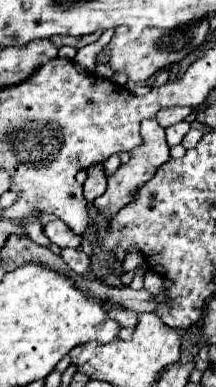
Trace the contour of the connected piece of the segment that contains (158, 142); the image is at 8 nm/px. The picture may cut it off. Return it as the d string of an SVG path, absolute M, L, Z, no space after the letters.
M145 119L141 123L141 137L143 137L143 143L129 151L129 155L131 155L129 163L119 167L119 171L109 179L107 191L93 201L95 207L99 211L103 211L103 215L111 215L111 211L117 211L119 207L123 207L123 203L129 203L131 201L131 191L135 191L135 187L139 187L147 179L151 179L151 175L155 175L159 165L163 165L169 159L169 145L165 141L165 129L157 123L157 119Z

